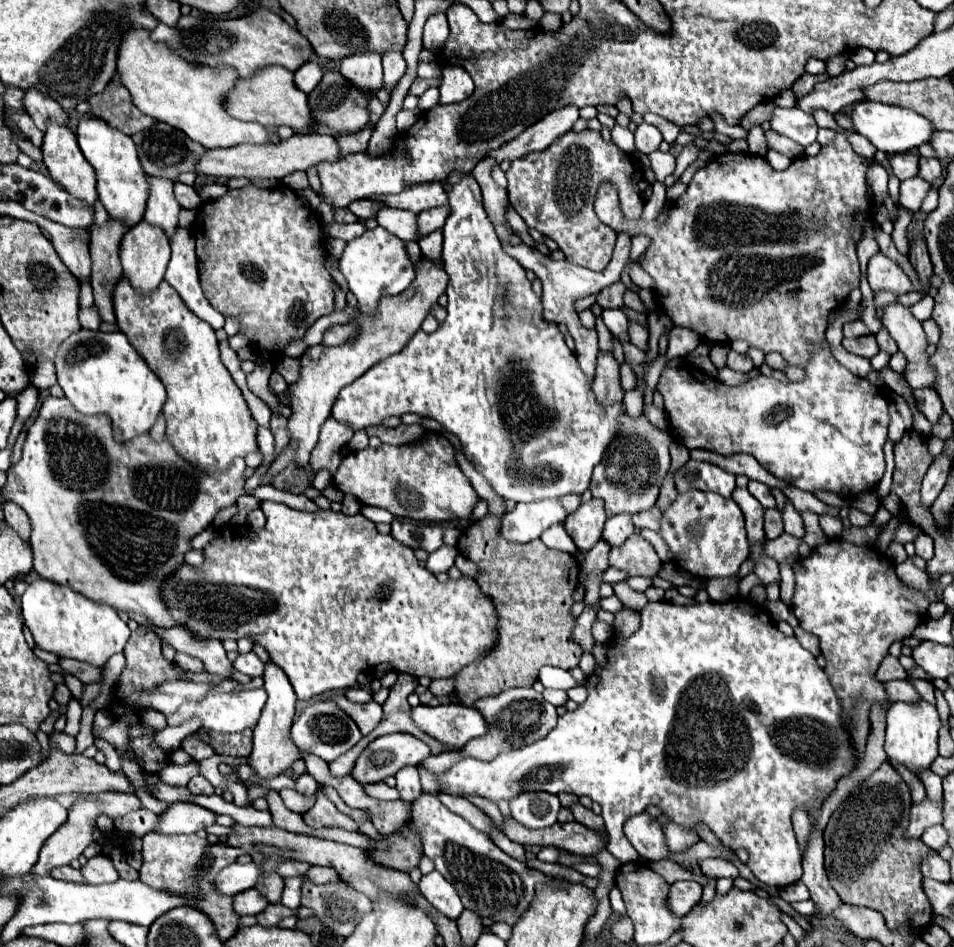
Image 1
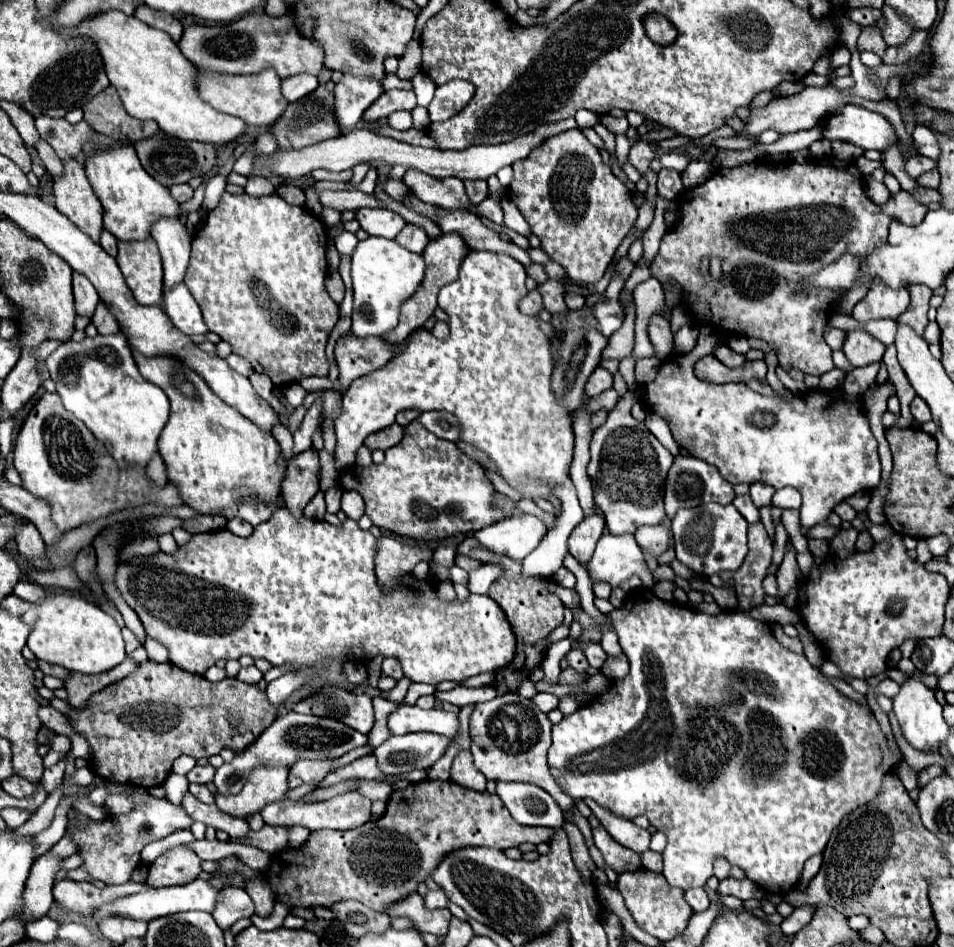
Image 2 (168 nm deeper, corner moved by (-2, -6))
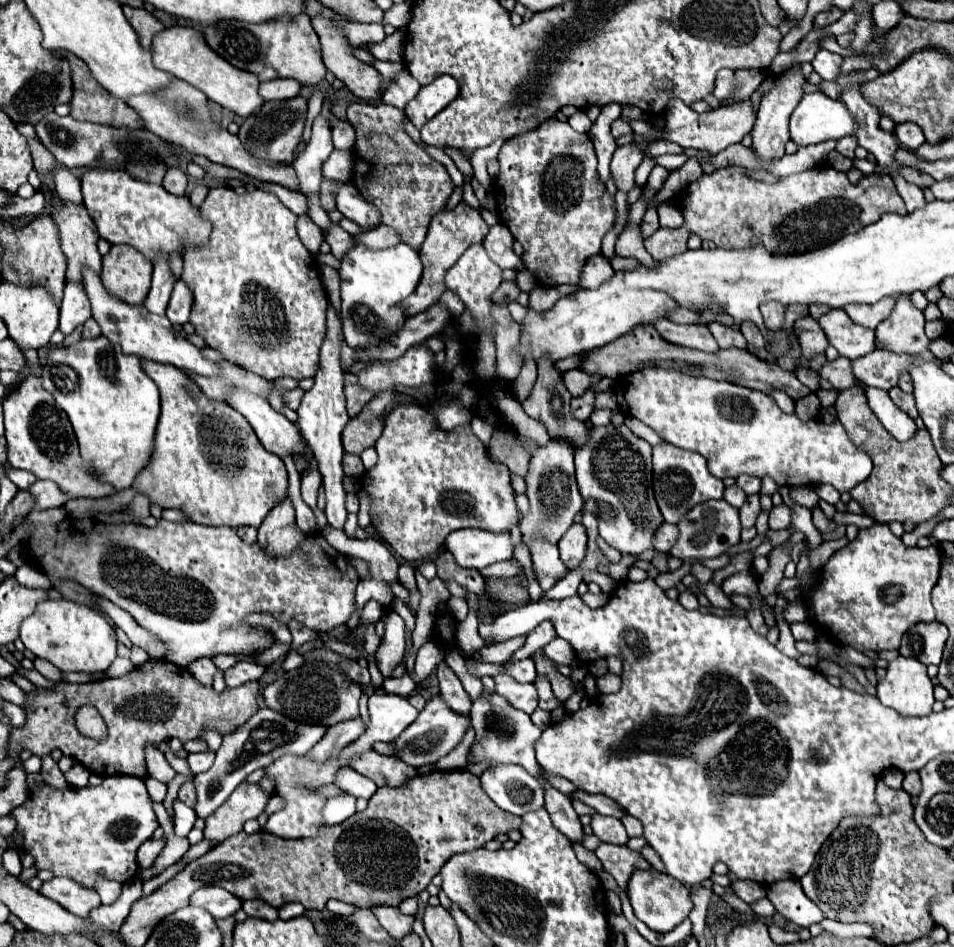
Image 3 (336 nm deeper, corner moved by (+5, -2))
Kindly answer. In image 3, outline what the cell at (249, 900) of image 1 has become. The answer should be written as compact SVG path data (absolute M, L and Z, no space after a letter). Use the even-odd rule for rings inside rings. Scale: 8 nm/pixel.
M204 886L192 894L190 906L200 906L214 918L228 918L234 916L236 910L240 910L242 902L218 886Z

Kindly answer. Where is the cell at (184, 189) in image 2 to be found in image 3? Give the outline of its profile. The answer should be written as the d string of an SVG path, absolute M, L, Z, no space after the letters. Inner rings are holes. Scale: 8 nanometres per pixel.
M168 168L168 170L166 170L166 176L164 176L164 180L162 180L162 186L164 186L164 190L168 190L170 194L182 196L182 194L186 192L186 182L188 182L188 178L186 178L186 174L184 174L182 170L178 170L178 168Z

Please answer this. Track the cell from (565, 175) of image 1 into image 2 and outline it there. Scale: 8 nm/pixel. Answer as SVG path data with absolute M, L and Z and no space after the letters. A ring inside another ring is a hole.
M579 128L567 130L549 138L529 158L515 162L513 172L509 200L529 222L531 232L541 238L541 248L567 270L569 278L585 284L601 280L617 246L637 220L637 208L631 192L615 178L599 150Z

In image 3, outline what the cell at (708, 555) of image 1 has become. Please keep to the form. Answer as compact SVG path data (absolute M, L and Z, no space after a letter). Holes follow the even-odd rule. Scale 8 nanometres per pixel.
M708 500L698 506L694 506L682 522L678 522L680 538L676 546L670 550L670 556L676 556L680 560L686 558L716 558L724 554L730 546L740 542L740 520L738 520L738 508L730 506L726 500Z

